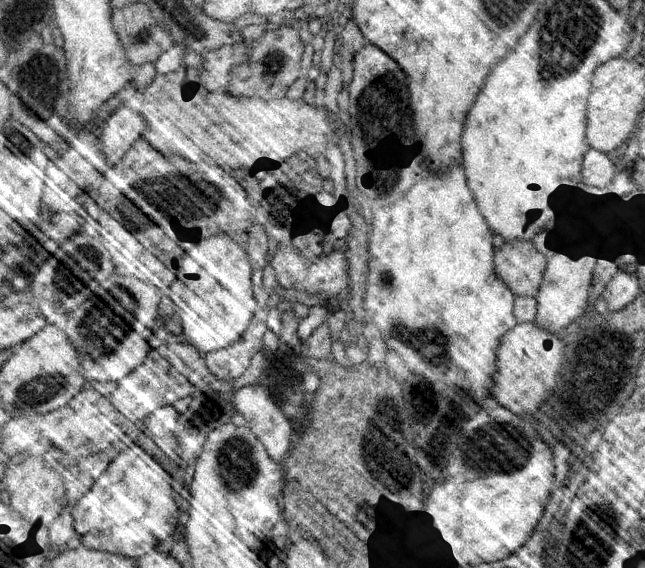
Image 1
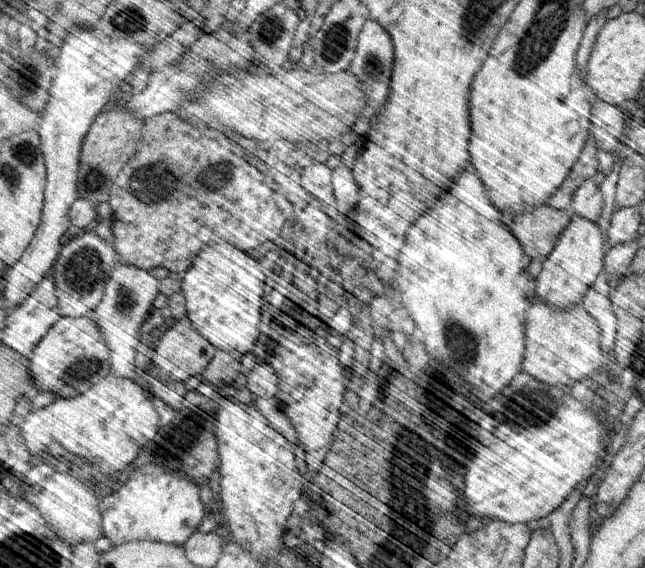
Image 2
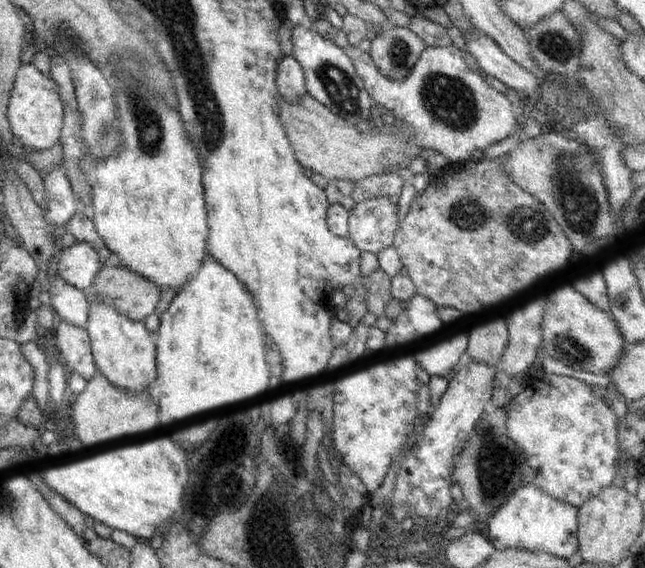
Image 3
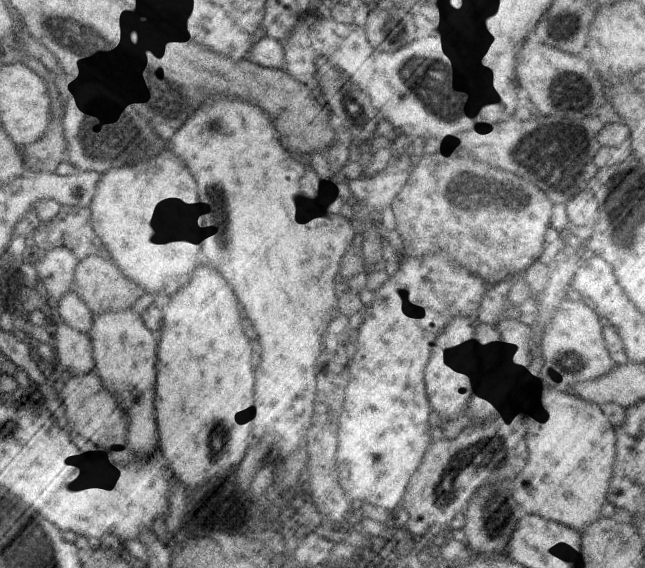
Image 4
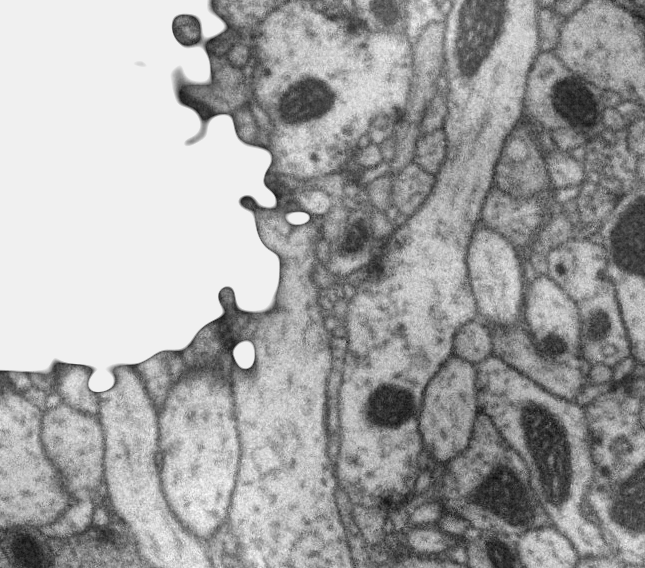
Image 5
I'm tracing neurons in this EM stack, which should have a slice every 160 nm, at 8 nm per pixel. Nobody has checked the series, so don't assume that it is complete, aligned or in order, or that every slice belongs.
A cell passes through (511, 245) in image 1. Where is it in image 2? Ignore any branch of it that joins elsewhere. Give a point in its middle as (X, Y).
(540, 230)

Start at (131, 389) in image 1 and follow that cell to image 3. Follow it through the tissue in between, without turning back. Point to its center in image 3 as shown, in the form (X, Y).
(486, 336)

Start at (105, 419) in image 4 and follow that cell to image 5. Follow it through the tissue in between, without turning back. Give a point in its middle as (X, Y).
(72, 442)

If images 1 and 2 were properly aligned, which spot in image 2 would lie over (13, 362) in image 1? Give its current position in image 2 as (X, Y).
(29, 360)

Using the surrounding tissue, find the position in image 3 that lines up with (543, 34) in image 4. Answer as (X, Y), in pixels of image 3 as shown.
(548, 46)

